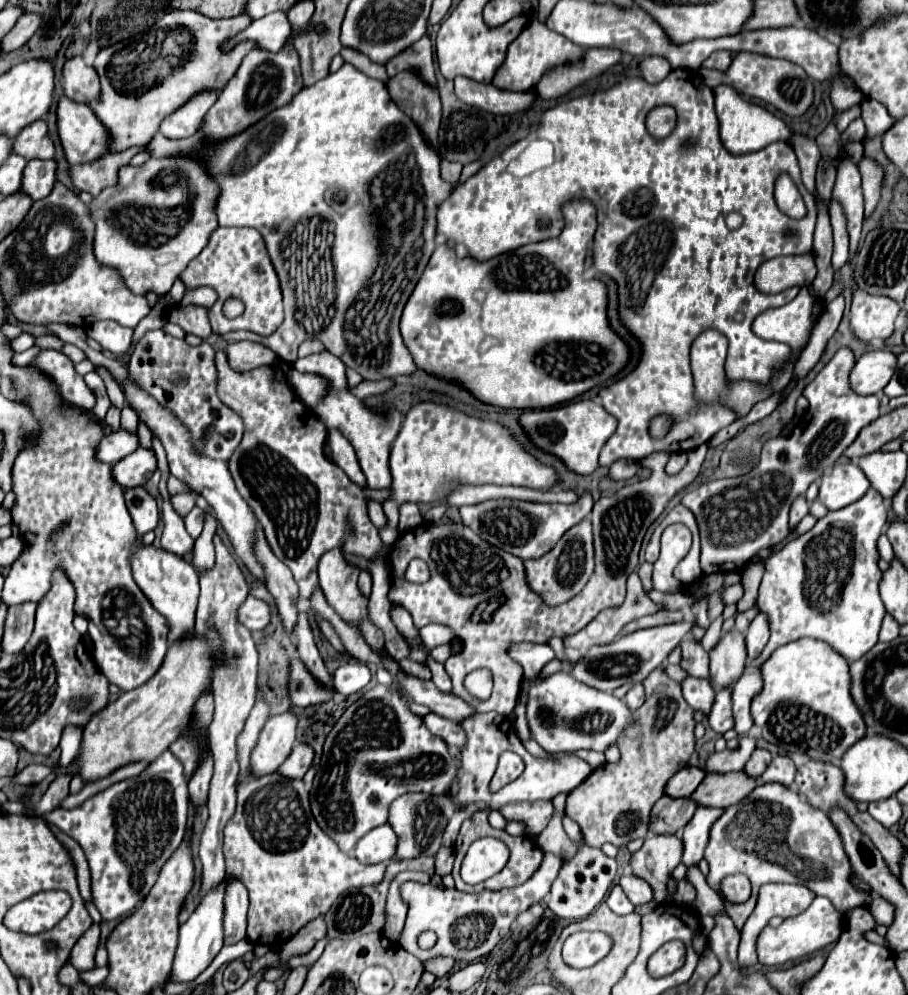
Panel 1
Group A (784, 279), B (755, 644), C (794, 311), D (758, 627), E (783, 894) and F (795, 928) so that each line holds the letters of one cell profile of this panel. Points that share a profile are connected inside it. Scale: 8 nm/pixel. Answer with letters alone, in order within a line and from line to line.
A
B D
C
E
F

